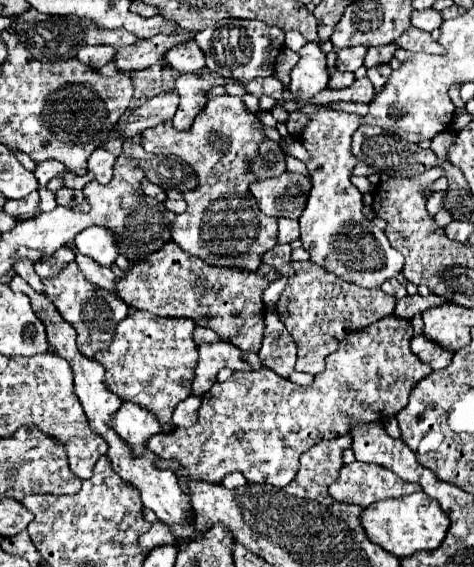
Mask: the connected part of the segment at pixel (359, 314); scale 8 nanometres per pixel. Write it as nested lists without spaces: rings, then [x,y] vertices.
[[[292,261],[290,265],[294,275],[288,277],[286,289],[276,303],[276,311],[298,343],[296,371],[318,375],[324,369],[324,359],[336,351],[338,343],[348,333],[366,329],[374,321],[394,313],[396,299],[386,295],[382,289],[362,289],[354,283],[346,283],[312,261]]]

